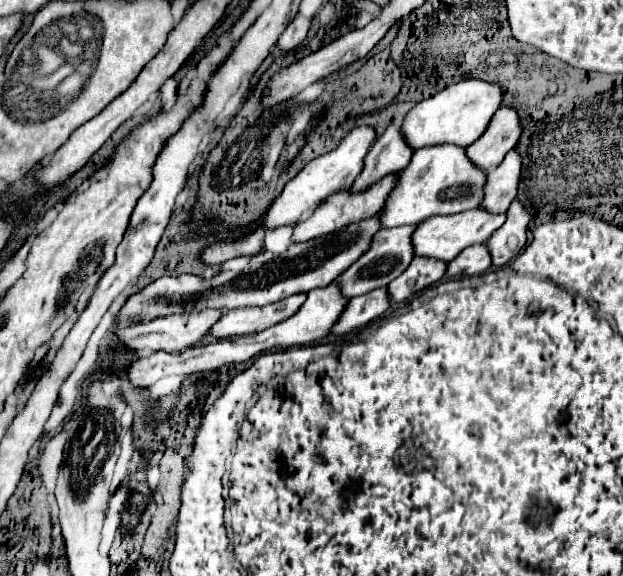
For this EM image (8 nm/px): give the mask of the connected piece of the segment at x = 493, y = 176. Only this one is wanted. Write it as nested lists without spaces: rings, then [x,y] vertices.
[[[514,149],[508,151],[504,161],[486,173],[480,209],[488,213],[506,213],[508,205],[516,197],[520,169],[522,169],[520,155]]]

